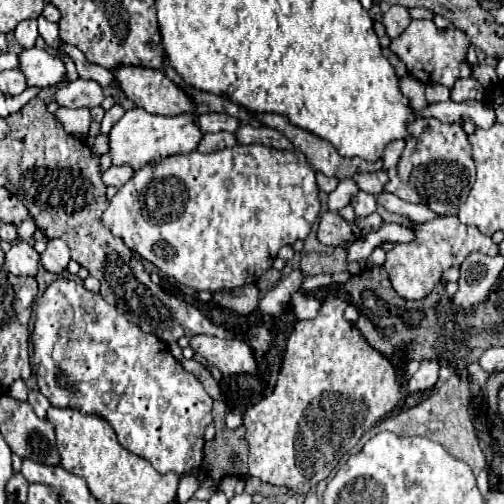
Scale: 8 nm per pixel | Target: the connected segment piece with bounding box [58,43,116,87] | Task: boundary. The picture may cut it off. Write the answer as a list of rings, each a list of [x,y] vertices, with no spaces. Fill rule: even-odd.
[[[60,43],[58,51],[64,53],[64,55],[68,55],[68,57],[74,61],[74,65],[76,65],[76,69],[78,69],[78,73],[80,73],[80,79],[92,79],[92,81],[100,83],[102,87],[116,83],[112,71],[108,71],[108,69],[104,69],[104,67],[100,67],[100,65],[94,65],[94,63],[90,63],[90,61],[86,61],[84,55],[82,55],[74,45],[70,45],[70,43]]]

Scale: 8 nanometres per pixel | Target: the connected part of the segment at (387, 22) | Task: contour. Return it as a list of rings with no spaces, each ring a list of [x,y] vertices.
[[[392,5],[386,13],[384,13],[384,19],[382,19],[384,27],[386,27],[386,35],[390,39],[396,39],[398,35],[402,35],[408,25],[412,23],[412,17],[408,15],[408,9],[402,7],[402,5]]]

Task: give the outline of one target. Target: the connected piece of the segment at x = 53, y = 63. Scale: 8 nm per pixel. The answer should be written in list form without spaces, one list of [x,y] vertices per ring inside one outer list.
[[[24,49],[20,53],[20,71],[26,75],[28,85],[40,89],[54,87],[66,81],[66,65],[58,55],[50,55],[44,49]]]

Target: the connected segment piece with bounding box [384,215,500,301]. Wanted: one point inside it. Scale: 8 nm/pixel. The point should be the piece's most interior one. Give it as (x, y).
(414, 268)

